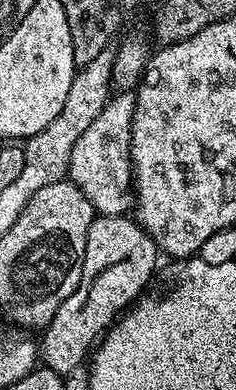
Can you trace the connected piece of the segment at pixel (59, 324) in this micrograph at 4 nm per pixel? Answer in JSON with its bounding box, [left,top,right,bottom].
[38,215,158,374]

